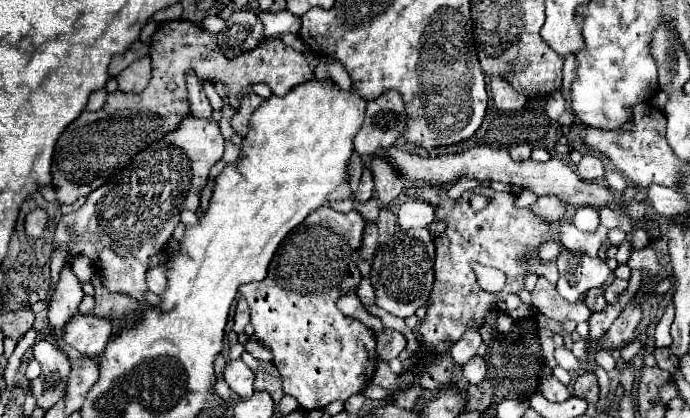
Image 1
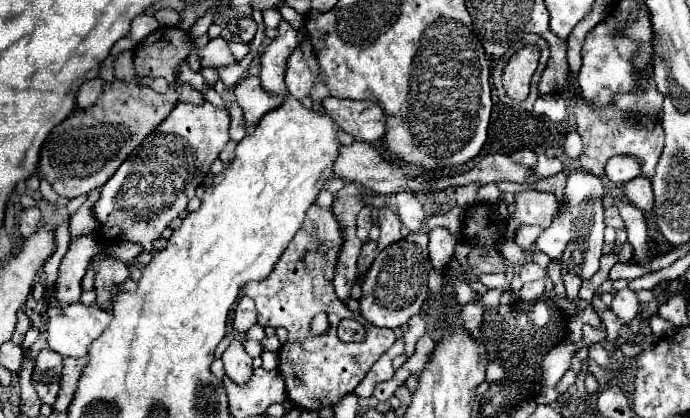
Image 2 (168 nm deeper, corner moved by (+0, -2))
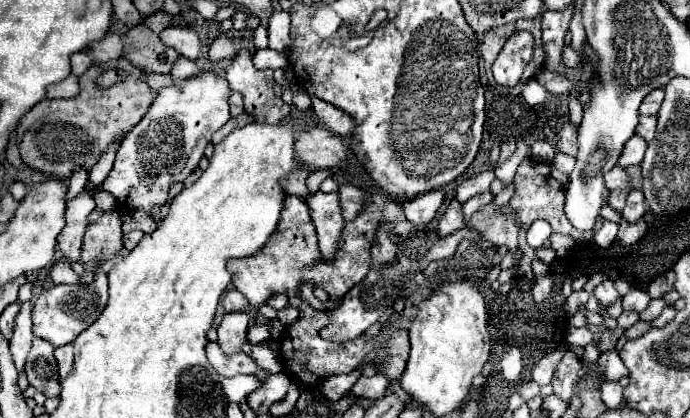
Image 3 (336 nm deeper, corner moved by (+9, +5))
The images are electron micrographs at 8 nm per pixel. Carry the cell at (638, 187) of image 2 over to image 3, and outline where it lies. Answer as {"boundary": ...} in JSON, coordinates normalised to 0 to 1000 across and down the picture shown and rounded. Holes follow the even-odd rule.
{"boundary":[[[891,397],[888,407],[877,411],[874,421],[874,435],[880,445],[880,455],[891,455],[891,450],[912,450],[912,421],[906,416],[903,402]]]}

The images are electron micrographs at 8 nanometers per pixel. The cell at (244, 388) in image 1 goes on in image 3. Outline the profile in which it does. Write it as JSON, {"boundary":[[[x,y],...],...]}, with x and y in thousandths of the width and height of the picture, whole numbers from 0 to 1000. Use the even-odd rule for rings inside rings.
{"boundary":[[[329,746],[314,785],[317,823],[323,842],[332,847],[349,833],[358,785],[361,785],[361,756],[355,746]]]}

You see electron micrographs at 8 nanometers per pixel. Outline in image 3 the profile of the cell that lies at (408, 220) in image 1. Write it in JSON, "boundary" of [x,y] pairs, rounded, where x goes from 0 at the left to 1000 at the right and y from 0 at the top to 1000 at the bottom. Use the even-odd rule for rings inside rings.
{"boundary":[[[625,455],[625,459],[616,459],[604,474],[596,474],[584,488],[587,498],[587,517],[590,526],[596,526],[601,541],[613,545],[619,541],[636,507],[636,498],[642,493],[645,483],[645,459],[642,455]]]}

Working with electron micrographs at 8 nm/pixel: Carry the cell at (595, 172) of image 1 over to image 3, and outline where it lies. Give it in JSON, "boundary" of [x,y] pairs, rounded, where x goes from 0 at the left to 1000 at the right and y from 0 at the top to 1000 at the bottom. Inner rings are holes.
{"boundary":[[[920,321],[920,325],[906,344],[903,368],[900,368],[900,378],[897,378],[897,397],[900,397],[900,402],[909,402],[909,397],[917,397],[917,392],[929,392],[935,359],[938,359],[938,340],[935,340],[929,325]]]}

